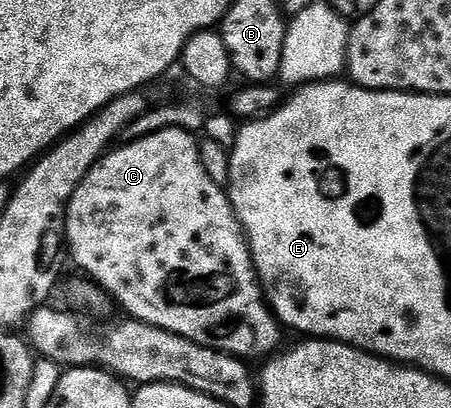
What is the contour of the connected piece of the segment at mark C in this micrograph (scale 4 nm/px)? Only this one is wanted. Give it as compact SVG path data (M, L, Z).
M166 129L157 131L153 135L136 137L126 143L128 145L123 145L120 149L115 147L104 153L69 199L65 249L68 254L71 252L76 267L84 269L87 272L84 274L94 281L114 304L116 301L127 312L124 314L128 318L144 321L153 327L161 327L165 331L173 331L193 343L213 347L222 353L231 353L240 359L270 358L284 344L282 341L285 329L275 318L271 306L267 304L267 299L263 295L263 287L259 284L259 276L251 258L251 248L247 246L247 236L243 234L241 223L235 218L231 200L227 198L224 186L213 183L213 179L209 179L209 174L205 172L205 167L201 163L196 134L186 129Z

